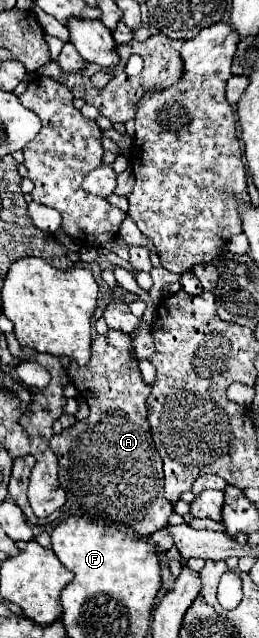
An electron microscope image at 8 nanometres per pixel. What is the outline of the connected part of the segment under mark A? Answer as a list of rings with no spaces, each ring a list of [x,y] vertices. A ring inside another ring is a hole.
[[[109,329],[107,335],[97,335],[93,339],[91,349],[91,361],[85,367],[79,367],[75,361],[71,361],[67,369],[71,383],[87,401],[91,415],[83,421],[77,421],[61,435],[53,435],[51,439],[53,451],[61,457],[59,479],[63,483],[63,489],[67,491],[63,513],[87,517],[91,521],[115,521],[149,537],[155,531],[167,527],[167,519],[173,513],[173,505],[163,497],[163,461],[155,449],[147,423],[145,399],[149,397],[151,387],[141,377],[137,359],[133,359],[133,339],[127,333]]]

